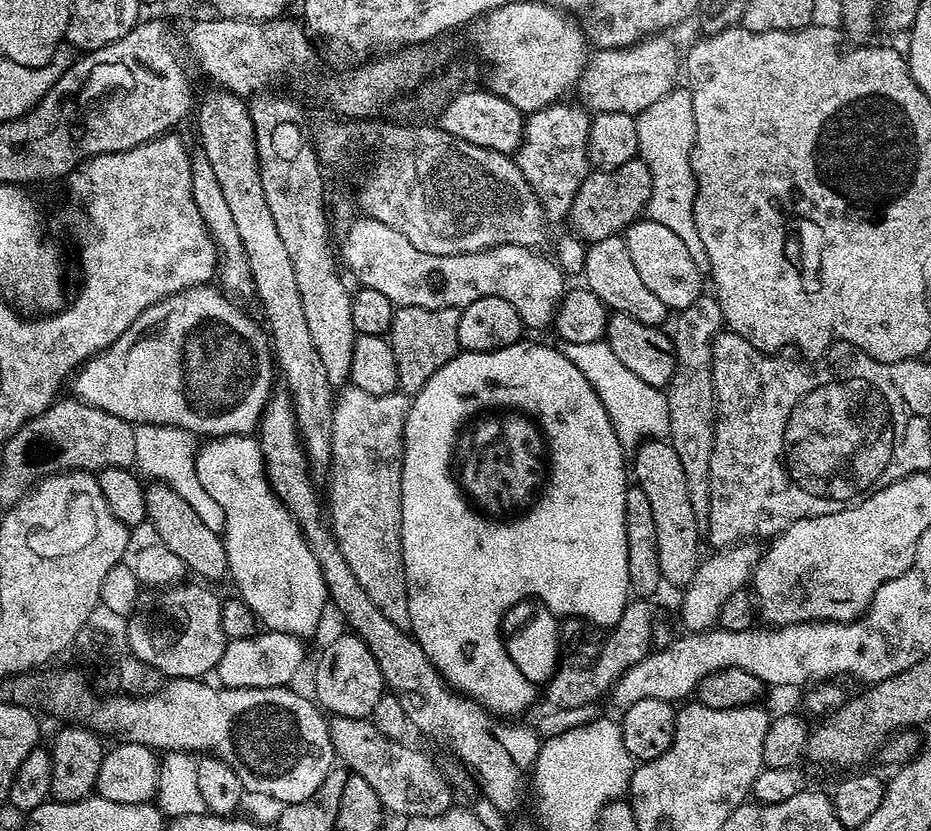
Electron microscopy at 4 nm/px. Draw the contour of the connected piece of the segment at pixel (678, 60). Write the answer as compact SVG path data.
M664 34L648 36L628 48L601 48L589 55L574 89L579 103L589 113L621 112L639 116L646 106L654 106L658 98L666 98L677 87L682 76L682 56Z

